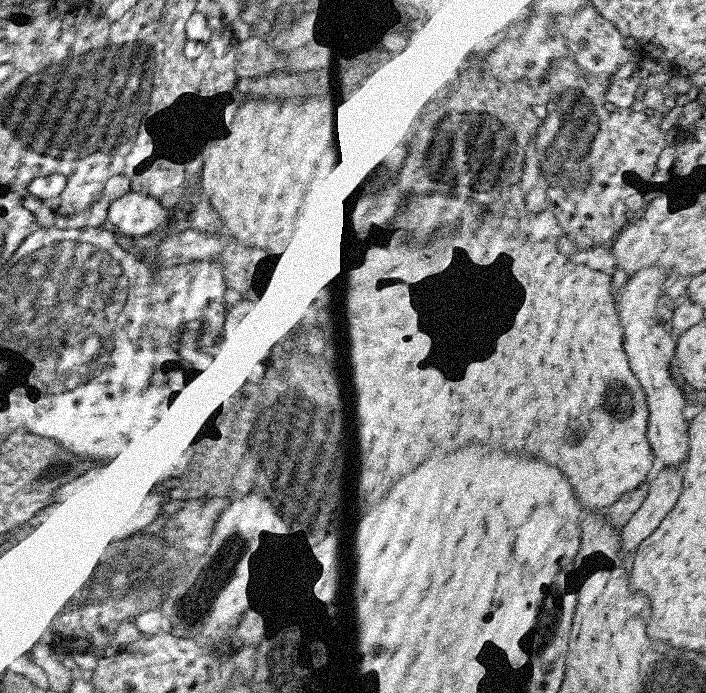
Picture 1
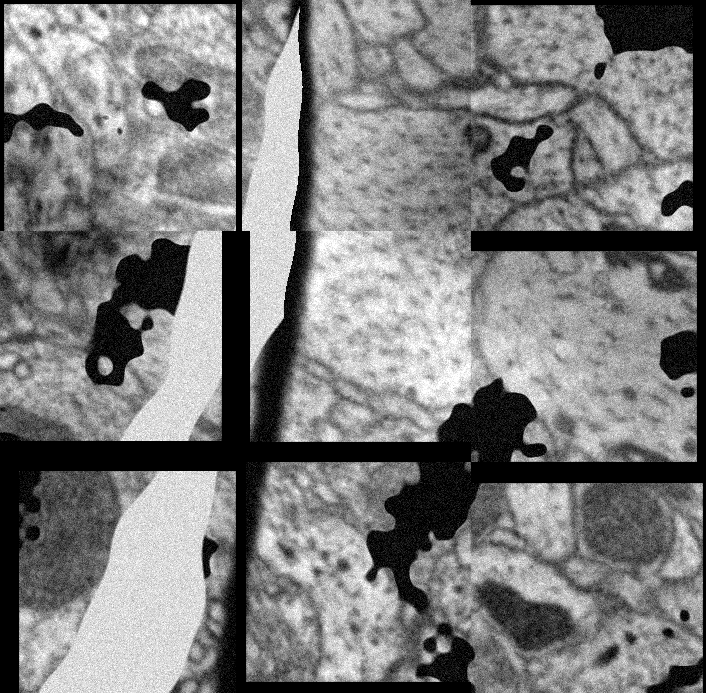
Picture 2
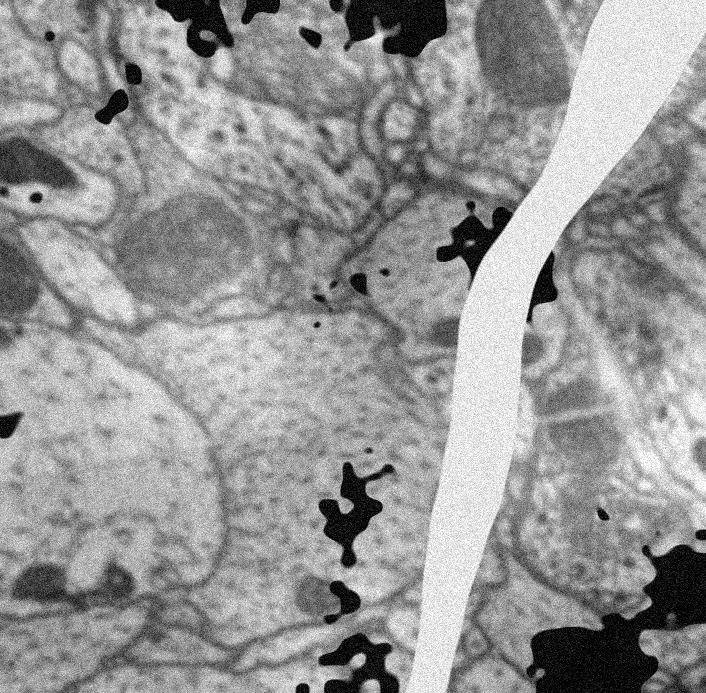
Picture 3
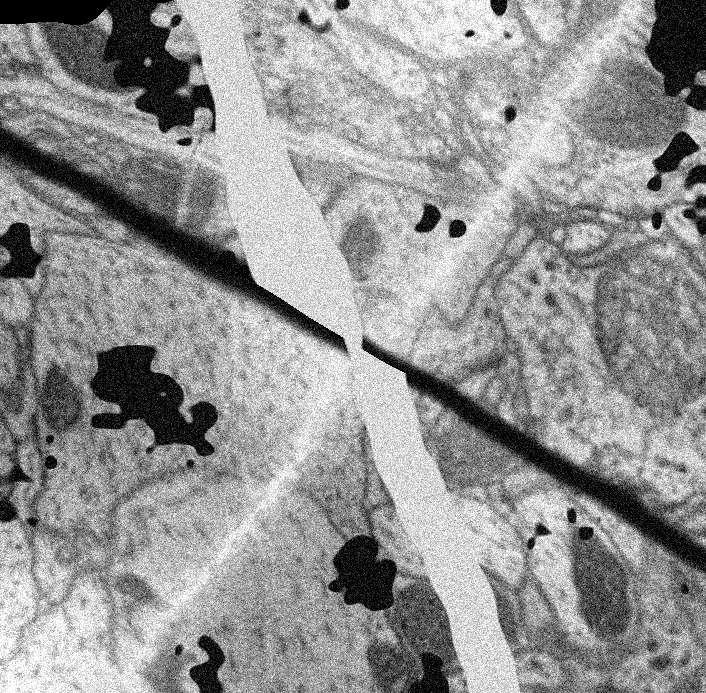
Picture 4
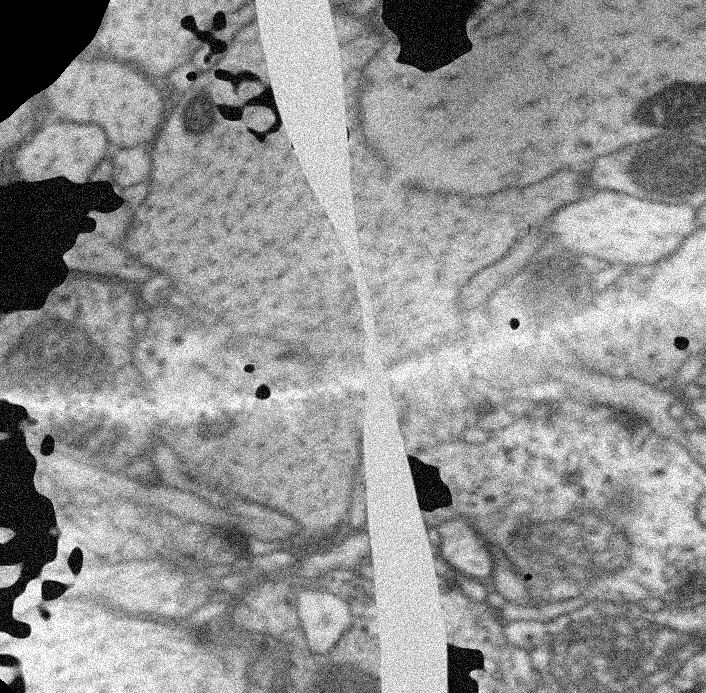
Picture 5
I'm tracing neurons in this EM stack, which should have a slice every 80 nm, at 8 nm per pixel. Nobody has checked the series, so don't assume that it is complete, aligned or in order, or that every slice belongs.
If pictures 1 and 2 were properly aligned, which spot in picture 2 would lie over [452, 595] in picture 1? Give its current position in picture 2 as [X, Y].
[587, 333]

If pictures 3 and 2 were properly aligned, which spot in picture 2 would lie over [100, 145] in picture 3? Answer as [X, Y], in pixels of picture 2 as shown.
[460, 592]

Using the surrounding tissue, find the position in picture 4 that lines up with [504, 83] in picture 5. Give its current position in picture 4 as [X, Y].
[272, 606]

